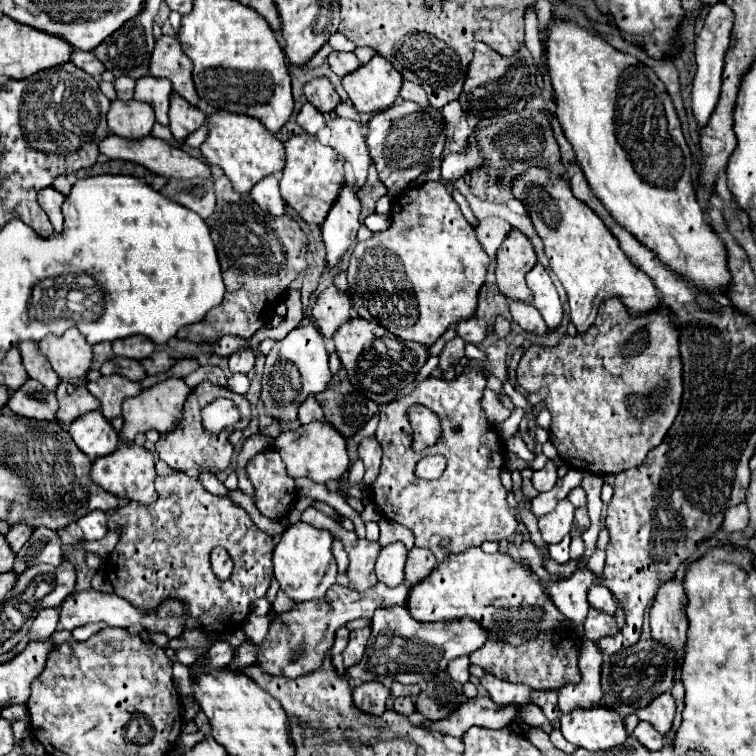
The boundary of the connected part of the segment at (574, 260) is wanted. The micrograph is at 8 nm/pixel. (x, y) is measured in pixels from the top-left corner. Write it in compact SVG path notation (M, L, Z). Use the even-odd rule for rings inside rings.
M529 168L529 172L513 182L513 196L525 202L531 214L533 226L543 240L549 266L567 292L571 322L577 332L585 332L595 322L601 300L613 296L621 298L631 316L641 316L659 308L661 298L653 280L627 258L619 248L619 240L587 204L581 204L581 200L569 192L565 180L543 168Z

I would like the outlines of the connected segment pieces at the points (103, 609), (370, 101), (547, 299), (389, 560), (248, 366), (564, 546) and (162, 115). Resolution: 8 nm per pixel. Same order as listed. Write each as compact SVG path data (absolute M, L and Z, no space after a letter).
M93 588L69 594L63 600L59 614L61 614L59 626L63 630L73 630L77 626L91 622L103 622L107 626L121 626L121 628L141 622L141 612L137 612L137 608L127 604L127 600Z
M375 56L369 64L361 66L343 78L343 88L357 112L381 112L393 106L399 88L401 74L383 56Z
M537 262L535 268L527 274L527 286L533 290L533 306L541 312L545 324L551 330L557 330L563 322L563 306L559 300L559 294L549 278L549 274L545 272L545 268Z
M393 542L381 548L375 564L377 580L385 582L387 586L405 584L405 574L403 574L405 560L407 560L407 548L401 542Z
M239 350L235 354L229 356L229 370L233 374L241 372L241 374L247 374L253 370L253 364L255 364L255 354L251 350Z
M565 536L559 544L549 546L551 558L555 558L555 560L561 562L561 564L563 564L563 560L569 560L569 542L571 542L571 536Z
M143 76L141 80L137 80L135 86L135 100L139 102L147 102L153 112L155 118L161 124L169 124L169 94L171 94L171 82L165 78L153 78L153 76Z

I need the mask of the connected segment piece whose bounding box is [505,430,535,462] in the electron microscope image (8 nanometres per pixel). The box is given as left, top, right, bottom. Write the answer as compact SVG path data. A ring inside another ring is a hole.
M517 430L517 432L515 432L515 434L513 434L513 436L511 436L511 438L509 438L505 444L507 444L507 450L509 450L509 452L517 454L519 458L523 458L523 460L527 460L527 462L535 458L535 454L533 454L533 452L531 452L531 450L525 446L525 442L521 440L519 430Z

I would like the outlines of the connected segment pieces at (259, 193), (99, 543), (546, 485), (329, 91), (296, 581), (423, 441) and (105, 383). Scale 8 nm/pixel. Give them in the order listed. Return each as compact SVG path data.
M267 176L265 180L257 182L249 196L255 200L255 204L259 204L269 214L273 216L285 214L285 202L279 194L279 182L275 176Z
M109 530L101 540L81 542L77 548L85 548L87 552L97 552L101 558L107 558L113 552L113 548L117 546L117 540L119 540L119 534L115 530Z
M549 460L549 462L545 464L545 468L533 472L533 478L531 478L531 480L533 480L533 486L535 486L539 492L551 490L551 488L555 486L555 482L557 482L557 464L555 464L553 460Z
M313 78L311 82L305 84L303 92L305 92L309 104L313 104L321 114L329 114L341 104L341 98L335 92L335 88L331 86L329 78Z
M305 522L293 524L281 534L279 544L273 552L275 578L281 584L281 590L295 602L307 602L325 596L325 592L335 584L337 564L331 554L333 534L327 530L317 530Z
M413 408L413 412L409 412L409 420L413 424L413 448L415 450L425 450L429 448L431 444L435 444L439 432L441 432L441 426L439 426L439 420L437 416L433 416L433 412L429 412L427 408Z
M111 374L111 376L101 376L97 382L89 382L87 390L101 402L103 406L101 414L107 420L111 420L121 416L123 400L129 396L137 396L141 392L141 384L125 380L119 374Z

